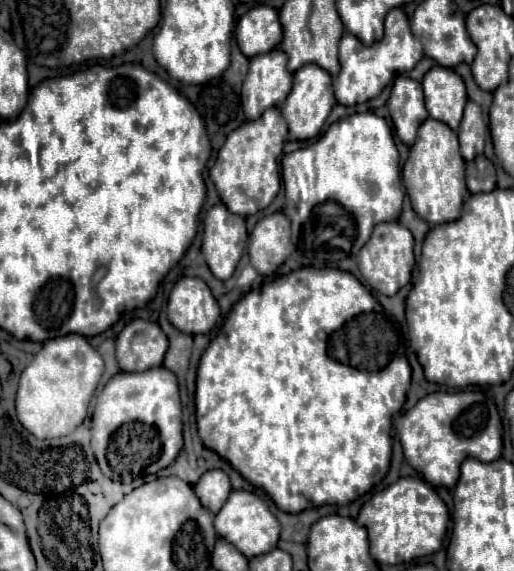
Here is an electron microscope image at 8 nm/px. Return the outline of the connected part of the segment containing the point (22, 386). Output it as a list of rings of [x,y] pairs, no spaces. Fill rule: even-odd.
[[[65,335],[45,341],[43,349],[23,369],[17,389],[17,417],[21,425],[37,439],[63,437],[75,431],[87,415],[89,401],[103,375],[103,357],[87,343],[83,335]]]

